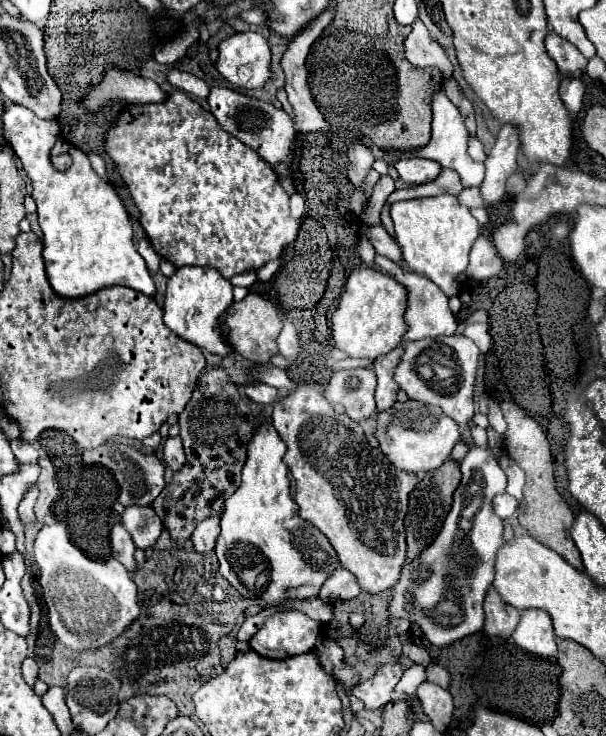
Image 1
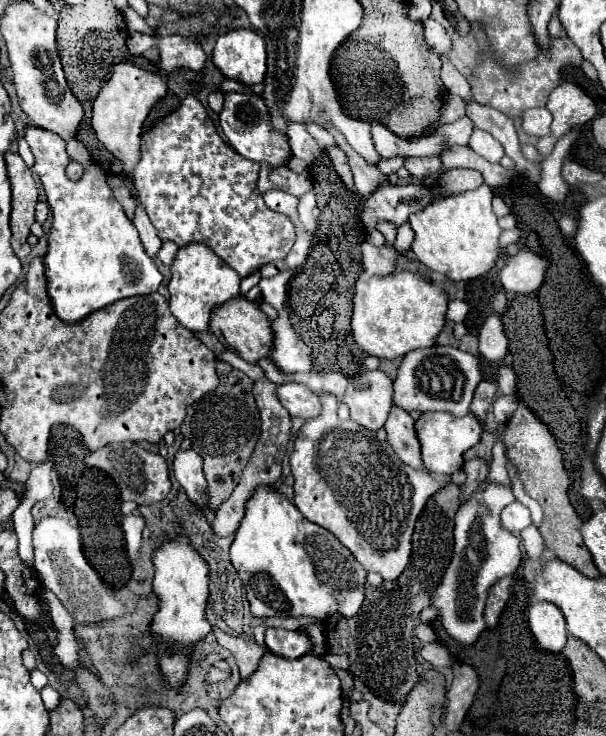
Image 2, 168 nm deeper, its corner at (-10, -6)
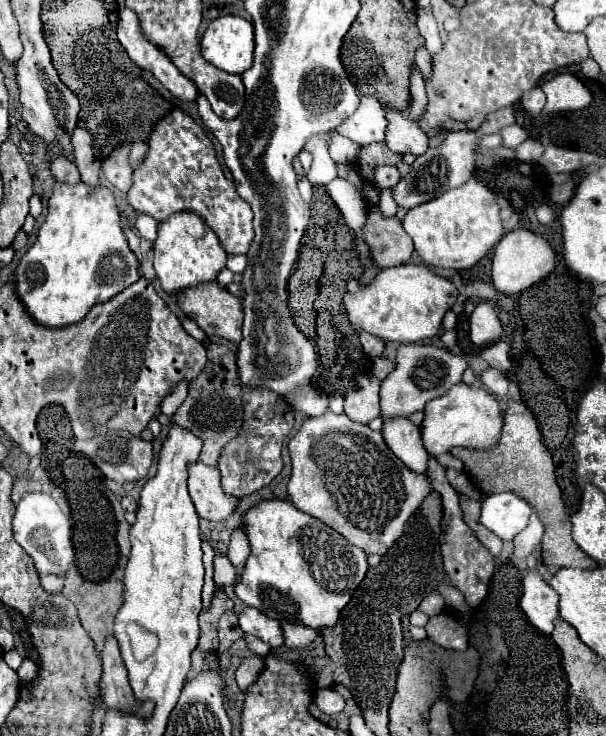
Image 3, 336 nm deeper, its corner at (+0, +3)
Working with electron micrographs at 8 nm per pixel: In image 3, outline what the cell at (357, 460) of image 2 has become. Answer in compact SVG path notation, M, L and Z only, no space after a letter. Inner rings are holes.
M326 411L318 417L308 417L298 433L288 443L292 459L292 475L288 481L288 497L296 509L308 513L328 527L344 535L354 547L360 547L366 555L386 555L394 541L402 535L404 523L420 507L422 499L432 491L432 479L426 473L410 471L384 443L380 431L372 431L368 425L350 421L344 413L334 415Z

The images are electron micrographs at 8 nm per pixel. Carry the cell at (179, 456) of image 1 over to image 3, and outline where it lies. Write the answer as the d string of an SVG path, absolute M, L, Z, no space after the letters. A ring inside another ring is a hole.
M200 461L188 467L188 493L196 505L196 513L208 521L224 521L238 505L238 499L222 491L220 471Z

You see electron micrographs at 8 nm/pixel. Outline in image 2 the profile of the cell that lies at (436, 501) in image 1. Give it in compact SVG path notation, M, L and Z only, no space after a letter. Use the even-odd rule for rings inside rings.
M448 484L444 486L440 492L436 492L428 504L424 506L418 522L416 522L416 530L412 534L412 556L410 556L410 564L408 568L398 576L398 580L388 586L388 582L382 582L380 586L366 586L366 598L362 608L358 610L356 616L352 618L342 618L342 616L332 616L324 622L324 630L326 630L326 638L328 638L328 650L336 652L336 654L346 654L350 668L348 674L352 676L352 680L360 680L364 682L370 692L374 692L376 696L402 704L406 694L414 688L414 684L418 682L418 662L414 658L414 642L412 642L412 630L420 624L420 612L430 606L432 602L432 592L436 590L436 586L440 584L444 570L448 568L452 554L454 554L454 514L460 508L460 488L456 484Z

